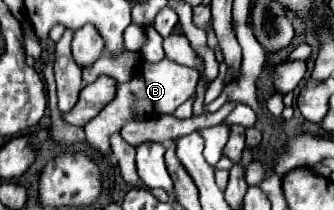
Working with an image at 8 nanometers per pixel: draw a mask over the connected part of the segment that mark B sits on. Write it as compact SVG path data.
M164 57L158 63L144 62L135 72L133 80L119 84L117 88L117 96L93 118L85 124L85 138L87 142L97 148L103 154L109 154L109 136L113 132L119 132L123 128L123 124L127 124L129 120L143 120L143 116L153 118L153 116L165 116L165 114L173 114L183 102L187 102L189 98L193 98L195 87L199 80L199 73L195 69L177 63Z

